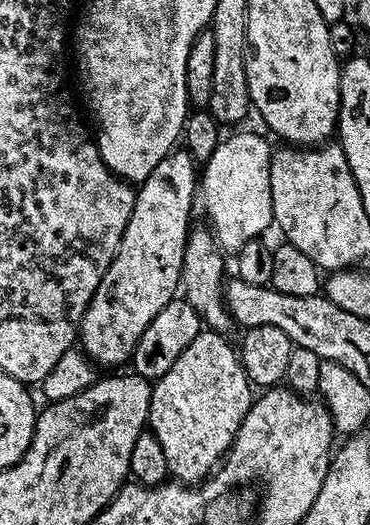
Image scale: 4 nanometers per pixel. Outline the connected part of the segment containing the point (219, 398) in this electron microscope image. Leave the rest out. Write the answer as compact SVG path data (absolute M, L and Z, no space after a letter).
M203 331L184 347L180 359L164 371L164 375L153 382L150 390L149 432L160 439L160 448L164 451L164 459L168 459L168 474L175 482L197 486L207 480L219 468L220 462L230 452L230 444L234 442L240 423L244 423L244 415L248 415L252 404L252 386L246 377L242 359L237 348L226 342L223 334Z

